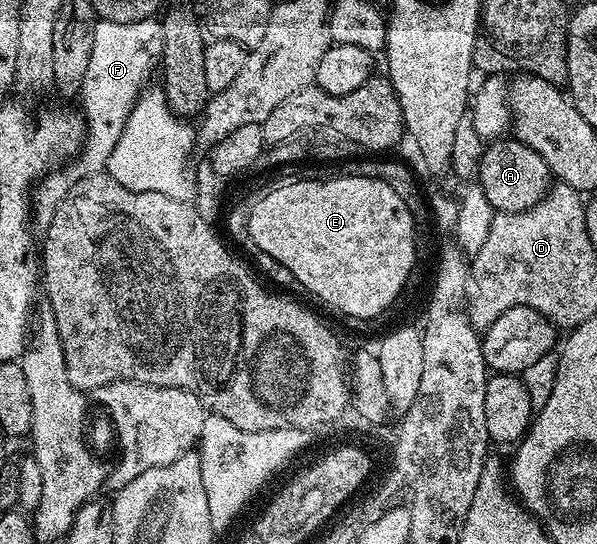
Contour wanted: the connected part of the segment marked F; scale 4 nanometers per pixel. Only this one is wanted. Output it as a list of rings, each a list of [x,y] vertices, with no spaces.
[[[156,18],[134,23],[103,19],[95,25],[91,58],[79,96],[79,110],[85,120],[85,142],[79,154],[66,162],[69,163],[66,167],[58,166],[50,170],[34,186],[31,192],[31,219],[38,232],[44,233],[49,228],[51,217],[55,217],[55,209],[59,209],[59,201],[67,197],[67,189],[71,189],[75,181],[88,175],[100,175],[108,168],[111,149],[115,149],[131,109],[150,82],[148,79],[158,70],[162,53],[163,29]]]

